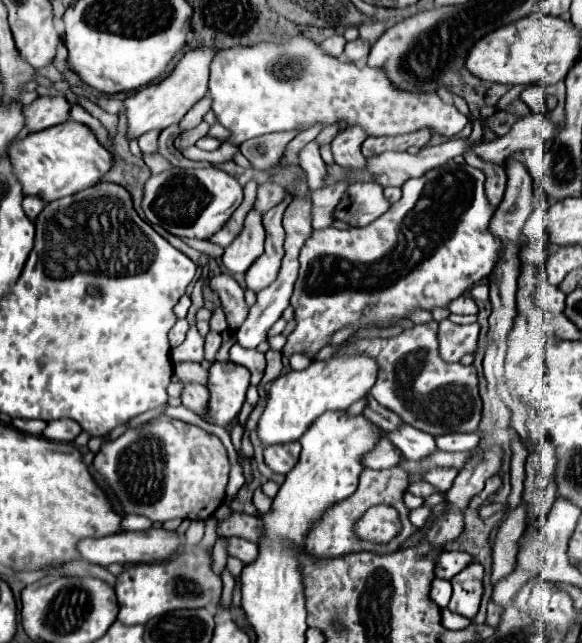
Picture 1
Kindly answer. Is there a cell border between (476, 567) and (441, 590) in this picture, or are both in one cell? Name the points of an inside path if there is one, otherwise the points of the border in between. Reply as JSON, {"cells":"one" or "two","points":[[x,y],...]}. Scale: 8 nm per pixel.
{"cells":"two","points":[[448,607],[448,604],[450,603],[453,594],[453,588],[450,581]]}

